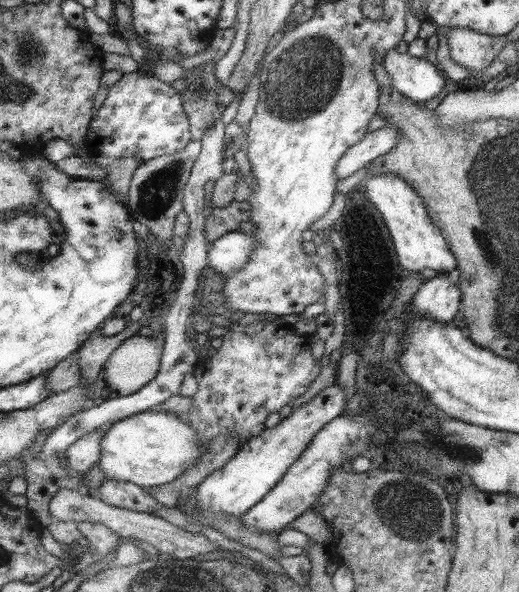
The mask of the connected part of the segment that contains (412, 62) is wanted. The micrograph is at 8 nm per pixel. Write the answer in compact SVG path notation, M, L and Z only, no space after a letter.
M395 47L384 54L380 63L391 79L391 87L415 103L437 96L449 84L444 74L427 60L399 53Z

